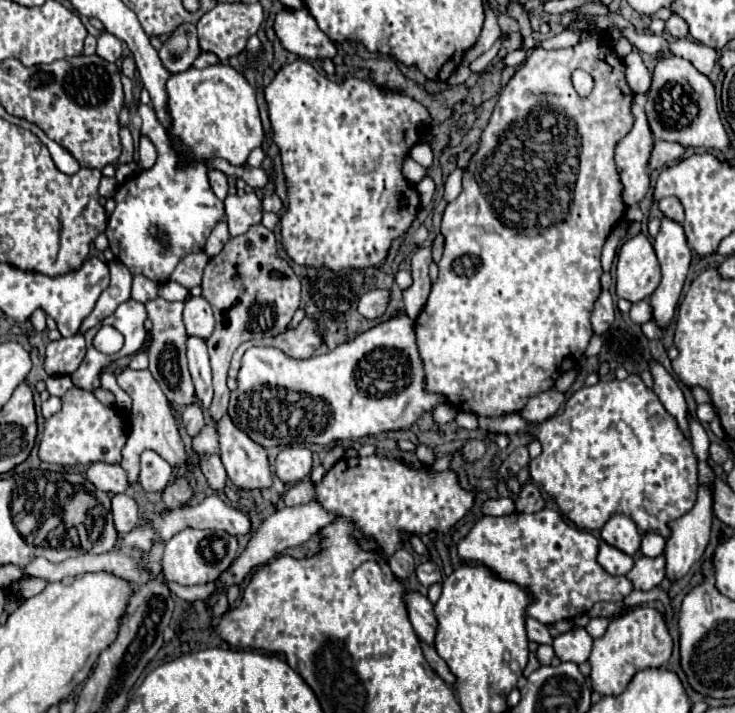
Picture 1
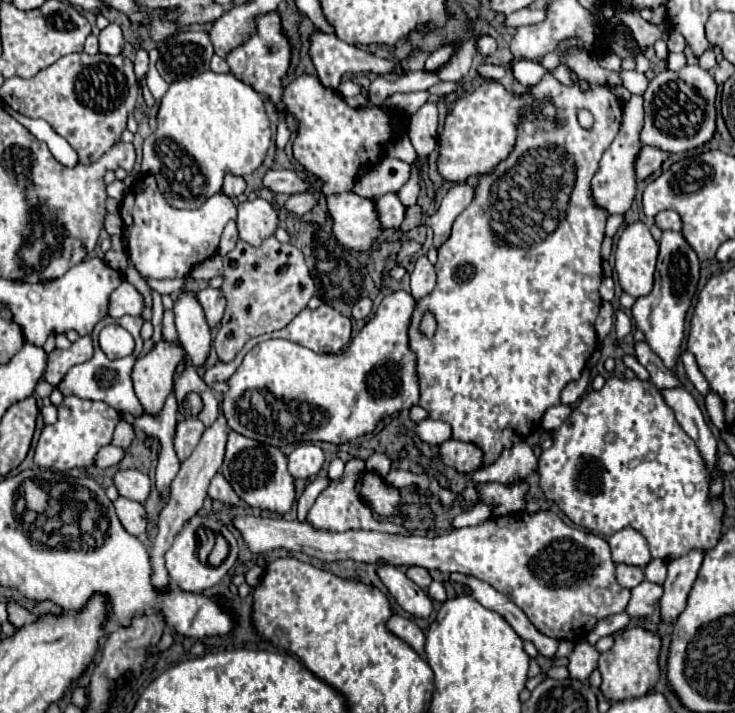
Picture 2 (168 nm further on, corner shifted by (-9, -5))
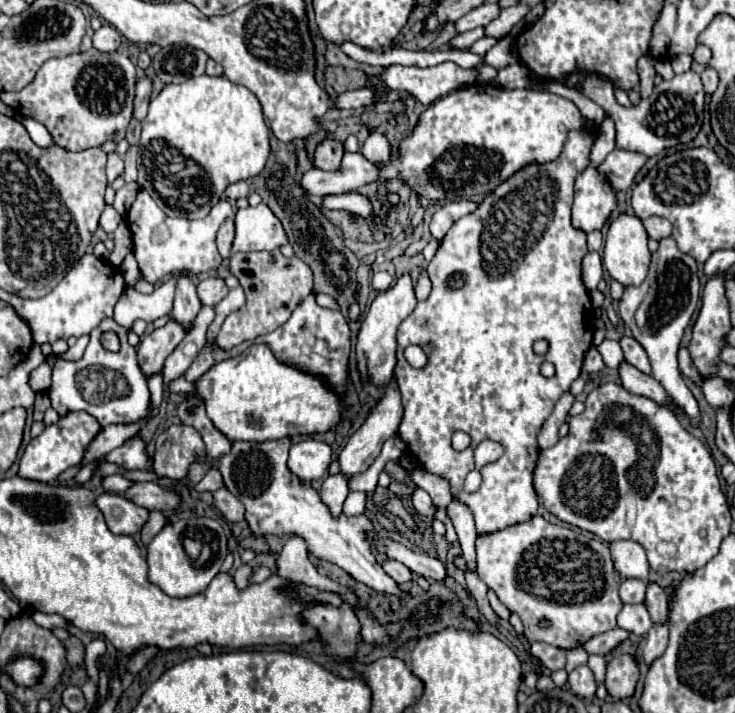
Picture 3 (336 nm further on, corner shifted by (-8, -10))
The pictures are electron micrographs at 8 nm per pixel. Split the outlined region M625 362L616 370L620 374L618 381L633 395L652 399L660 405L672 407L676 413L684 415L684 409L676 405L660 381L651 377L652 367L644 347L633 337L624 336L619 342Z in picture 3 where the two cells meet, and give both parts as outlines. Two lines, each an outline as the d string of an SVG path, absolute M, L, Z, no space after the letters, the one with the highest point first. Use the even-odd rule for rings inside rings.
M624 336L619 342L620 348L624 353L625 362L636 367L648 375L652 374L652 367L648 359L648 354L644 351L644 347L633 337Z
M627 362L621 363L616 373L617 375L620 374L620 379L617 379L626 391L633 395L648 397L648 399L652 399L652 401L660 405L672 407L676 413L684 415L684 409L674 403L662 383L651 377L651 375L642 373L642 371Z

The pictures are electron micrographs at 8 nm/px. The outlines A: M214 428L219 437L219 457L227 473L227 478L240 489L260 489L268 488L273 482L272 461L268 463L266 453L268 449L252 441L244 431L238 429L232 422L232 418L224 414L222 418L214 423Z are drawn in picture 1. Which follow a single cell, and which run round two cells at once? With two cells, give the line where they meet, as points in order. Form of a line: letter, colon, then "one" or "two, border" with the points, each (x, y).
A: one

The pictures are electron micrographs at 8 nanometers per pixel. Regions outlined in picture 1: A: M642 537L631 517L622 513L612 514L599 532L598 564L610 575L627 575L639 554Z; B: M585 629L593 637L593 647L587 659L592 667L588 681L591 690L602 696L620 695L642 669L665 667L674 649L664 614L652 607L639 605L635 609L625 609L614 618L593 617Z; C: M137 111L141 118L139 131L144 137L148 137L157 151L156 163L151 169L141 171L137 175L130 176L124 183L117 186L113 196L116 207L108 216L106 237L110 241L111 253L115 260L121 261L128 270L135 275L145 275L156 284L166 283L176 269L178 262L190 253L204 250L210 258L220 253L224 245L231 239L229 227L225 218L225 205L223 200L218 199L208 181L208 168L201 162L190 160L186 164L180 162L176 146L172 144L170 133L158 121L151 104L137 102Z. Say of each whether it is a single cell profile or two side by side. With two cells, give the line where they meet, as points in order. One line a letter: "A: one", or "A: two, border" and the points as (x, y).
A: two, border (599, 539), (605, 540), (634, 558)
B: two, border (609, 618), (603, 633), (593, 638)
C: two, border (223, 219), (209, 232), (203, 246), (204, 249)

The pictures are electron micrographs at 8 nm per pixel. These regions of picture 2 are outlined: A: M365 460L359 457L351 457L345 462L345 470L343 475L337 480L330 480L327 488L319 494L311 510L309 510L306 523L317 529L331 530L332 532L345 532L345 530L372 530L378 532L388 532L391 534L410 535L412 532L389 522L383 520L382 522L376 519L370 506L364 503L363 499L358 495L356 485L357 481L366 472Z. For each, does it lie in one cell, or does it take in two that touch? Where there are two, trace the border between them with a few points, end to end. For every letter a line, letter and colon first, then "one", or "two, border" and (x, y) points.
A: one

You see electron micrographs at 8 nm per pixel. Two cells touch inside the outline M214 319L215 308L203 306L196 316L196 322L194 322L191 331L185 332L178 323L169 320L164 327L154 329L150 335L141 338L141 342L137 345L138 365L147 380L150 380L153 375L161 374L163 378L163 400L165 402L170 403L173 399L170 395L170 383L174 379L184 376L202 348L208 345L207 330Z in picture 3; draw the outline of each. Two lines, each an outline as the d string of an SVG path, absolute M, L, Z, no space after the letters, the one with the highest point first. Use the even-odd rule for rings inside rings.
M203 306L196 316L196 322L194 322L192 330L186 332L184 340L166 359L164 371L161 373L163 378L163 400L165 402L170 403L173 399L170 395L170 383L174 379L184 376L190 365L196 360L196 356L202 351L202 348L208 345L207 330L214 319L215 308Z
M169 320L164 327L154 329L150 335L141 338L137 345L138 365L147 380L164 371L166 359L184 340L186 332L174 320Z

